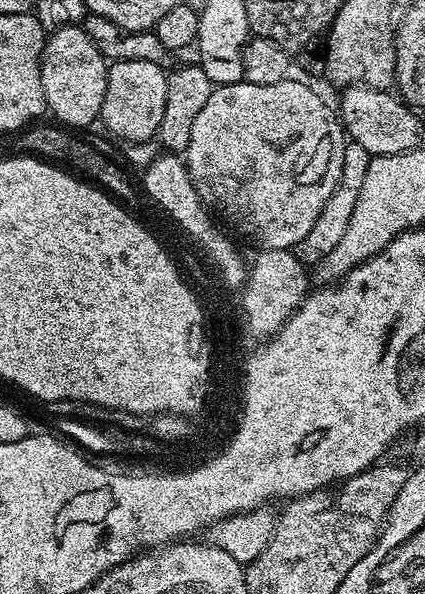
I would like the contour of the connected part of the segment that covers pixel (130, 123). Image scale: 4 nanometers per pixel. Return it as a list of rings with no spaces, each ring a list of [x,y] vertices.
[[[146,60],[113,62],[108,67],[106,100],[102,100],[99,121],[121,143],[150,141],[160,132],[162,112],[166,108],[165,67]]]

